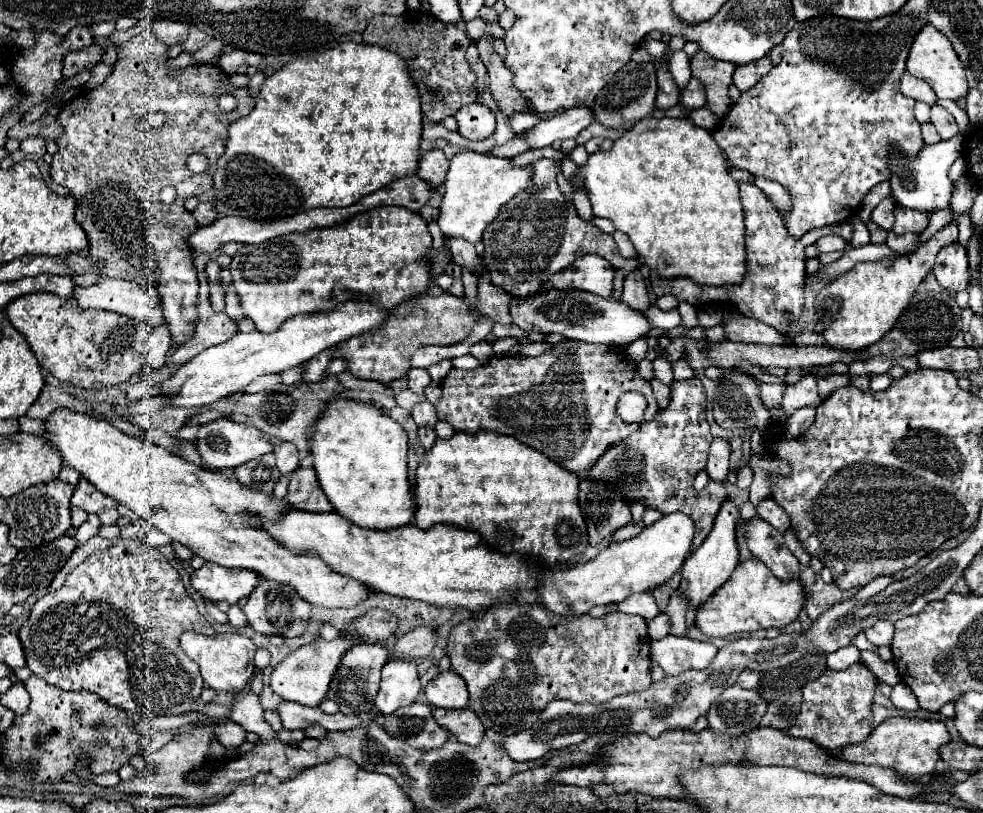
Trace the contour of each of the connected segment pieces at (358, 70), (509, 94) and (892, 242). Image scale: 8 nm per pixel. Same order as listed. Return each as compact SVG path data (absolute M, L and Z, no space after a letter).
M342 41L330 51L324 51L324 53L312 55L312 57L298 57L288 65L284 65L282 69L274 71L260 87L260 93L256 97L256 105L254 105L252 113L230 125L226 151L218 157L218 161L216 161L218 169L212 177L214 179L214 207L216 207L218 215L222 215L222 217L238 215L238 217L256 219L256 221L272 221L272 219L284 219L290 215L298 215L302 211L310 211L316 207L354 205L362 197L378 191L380 187L386 187L392 181L416 171L418 157L420 157L420 135L422 135L420 97L416 91L416 83L412 83L412 79L408 75L408 67L404 67L404 61L380 45Z
M482 35L476 41L478 53L482 63L488 69L488 77L490 77L490 89L492 89L492 97L494 101L500 105L500 109L510 117L514 111L526 111L530 105L526 103L526 99L512 87L512 73L506 69L506 65L502 63L500 55L494 51L492 45L494 37L492 35Z
M888 231L886 245L898 253L908 253L908 251L914 251L916 239L918 239L916 235L896 235L894 231Z

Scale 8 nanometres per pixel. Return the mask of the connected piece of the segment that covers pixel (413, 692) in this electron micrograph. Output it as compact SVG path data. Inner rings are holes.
M390 659L382 667L382 681L376 695L376 707L388 715L398 707L406 707L416 701L420 693L420 679L414 661Z

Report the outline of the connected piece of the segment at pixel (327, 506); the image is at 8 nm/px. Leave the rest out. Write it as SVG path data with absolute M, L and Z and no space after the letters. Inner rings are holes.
M300 467L290 475L286 501L290 507L302 511L318 511L318 513L332 511L332 503L324 495L316 479L316 471L312 467Z

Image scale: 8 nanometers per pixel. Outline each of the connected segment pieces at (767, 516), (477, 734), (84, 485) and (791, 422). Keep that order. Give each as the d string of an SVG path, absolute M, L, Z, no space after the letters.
M764 499L758 507L756 507L756 511L758 511L758 517L760 519L764 519L764 521L768 521L774 529L778 529L780 533L784 533L788 527L790 527L790 517L788 517L788 513L774 501L774 499Z
M434 709L436 721L446 727L458 741L466 743L466 745L478 745L484 735L486 729L480 721L480 717L470 709Z
M84 477L76 485L76 491L72 495L72 505L84 509L86 513L98 513L102 509L118 507L116 501L112 501L108 495L104 495L100 491L96 491L96 487L92 487L92 483L88 483Z
M812 407L796 409L796 411L790 415L790 419L788 419L788 423L786 423L784 431L782 431L782 437L784 437L786 441L796 439L796 435L804 433L804 431L814 423L814 417L816 417L816 409L812 409Z

